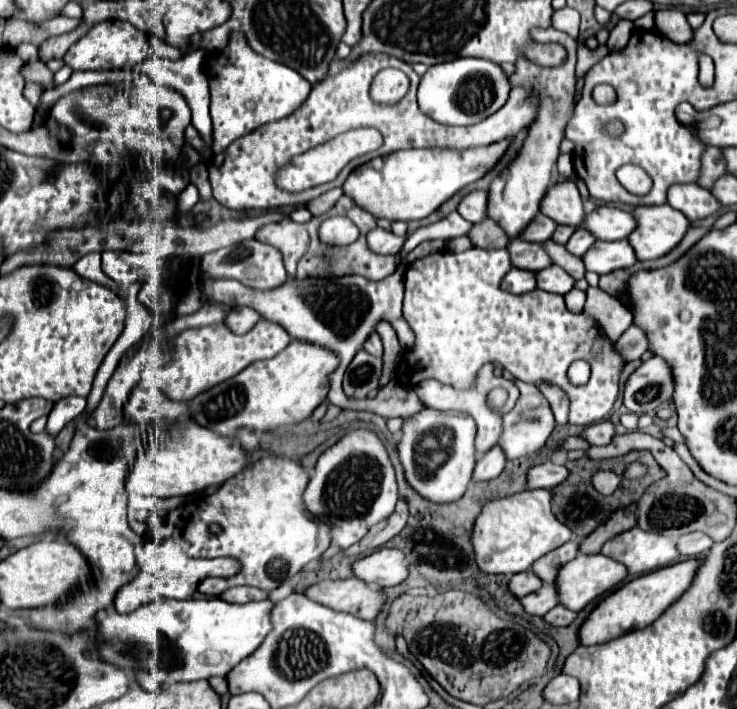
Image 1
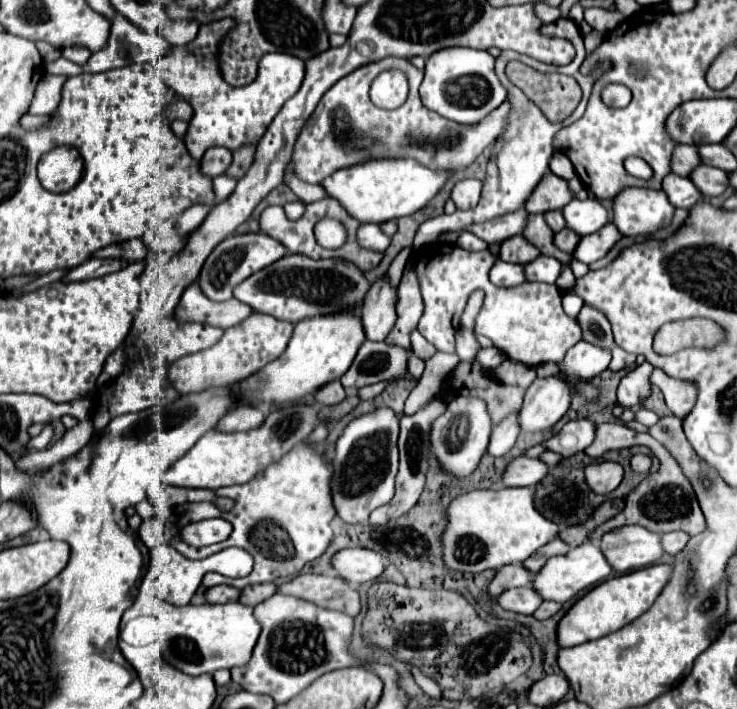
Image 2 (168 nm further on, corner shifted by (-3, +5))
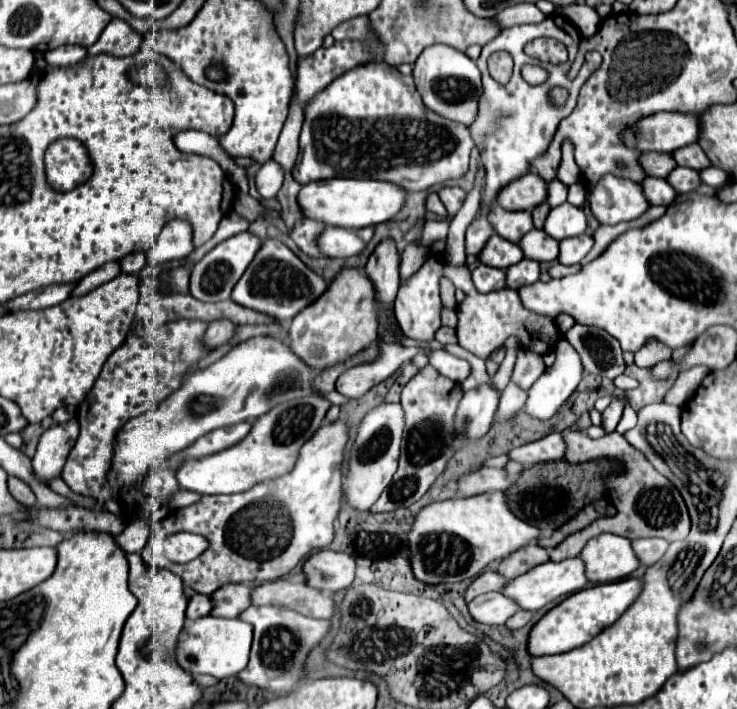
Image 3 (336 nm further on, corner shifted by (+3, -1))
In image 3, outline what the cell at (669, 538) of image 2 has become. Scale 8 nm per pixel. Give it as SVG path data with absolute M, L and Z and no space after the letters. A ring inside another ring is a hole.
M634 539L632 541L632 547L644 565L654 565L656 561L660 561L668 545L670 543L662 539Z

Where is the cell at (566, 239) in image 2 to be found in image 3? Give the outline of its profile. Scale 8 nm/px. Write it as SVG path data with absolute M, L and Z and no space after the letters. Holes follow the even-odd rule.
M532 229L520 241L524 257L534 261L554 261L558 257L558 241L554 241L546 231Z

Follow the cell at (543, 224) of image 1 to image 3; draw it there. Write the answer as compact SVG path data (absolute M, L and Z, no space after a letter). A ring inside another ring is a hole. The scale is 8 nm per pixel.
M478 217L470 223L468 231L466 231L466 253L478 255L486 241L494 235L494 227L490 225L490 221L486 217Z

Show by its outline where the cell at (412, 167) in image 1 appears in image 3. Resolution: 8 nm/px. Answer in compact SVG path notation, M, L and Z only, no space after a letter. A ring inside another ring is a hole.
M334 177L334 179L314 181L302 187L298 195L298 203L306 217L324 221L326 225L332 225L332 227L362 229L362 227L392 221L392 217L396 217L396 213L404 207L406 197L408 197L408 191L402 185L394 185L388 181Z

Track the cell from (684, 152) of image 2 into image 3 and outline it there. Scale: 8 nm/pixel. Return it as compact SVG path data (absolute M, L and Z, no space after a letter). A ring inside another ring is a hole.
M650 151L650 153L642 155L642 167L644 167L644 171L648 175L666 179L678 165L676 165L672 155L668 155L668 153L652 153Z

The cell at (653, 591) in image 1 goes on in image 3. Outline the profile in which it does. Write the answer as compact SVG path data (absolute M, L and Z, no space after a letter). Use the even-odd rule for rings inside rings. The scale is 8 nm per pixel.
M630 577L616 583L588 587L584 591L578 591L566 597L560 605L550 609L532 627L530 639L528 639L528 651L534 657L538 657L538 655L558 655L558 653L582 647L584 643L592 641L598 633L602 633L606 627L616 623L624 615L624 611L638 599L638 593L642 593L642 579Z

